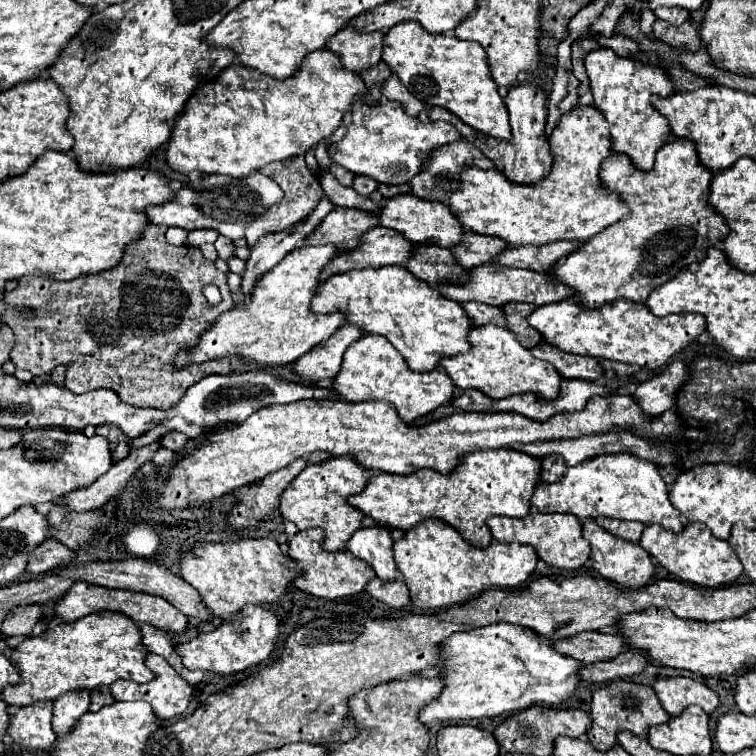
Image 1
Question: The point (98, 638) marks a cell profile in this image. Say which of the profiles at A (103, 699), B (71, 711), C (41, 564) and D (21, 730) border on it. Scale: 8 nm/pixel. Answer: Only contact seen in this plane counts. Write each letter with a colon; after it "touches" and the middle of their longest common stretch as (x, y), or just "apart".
A: touches (98, 686)
B: touches (71, 690)
C: apart
D: touches (36, 702)

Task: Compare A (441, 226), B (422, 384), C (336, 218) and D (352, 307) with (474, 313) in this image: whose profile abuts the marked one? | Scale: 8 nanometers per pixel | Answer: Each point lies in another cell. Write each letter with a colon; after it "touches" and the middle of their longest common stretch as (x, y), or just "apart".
A: apart
B: apart
C: apart
D: touches (466, 315)

